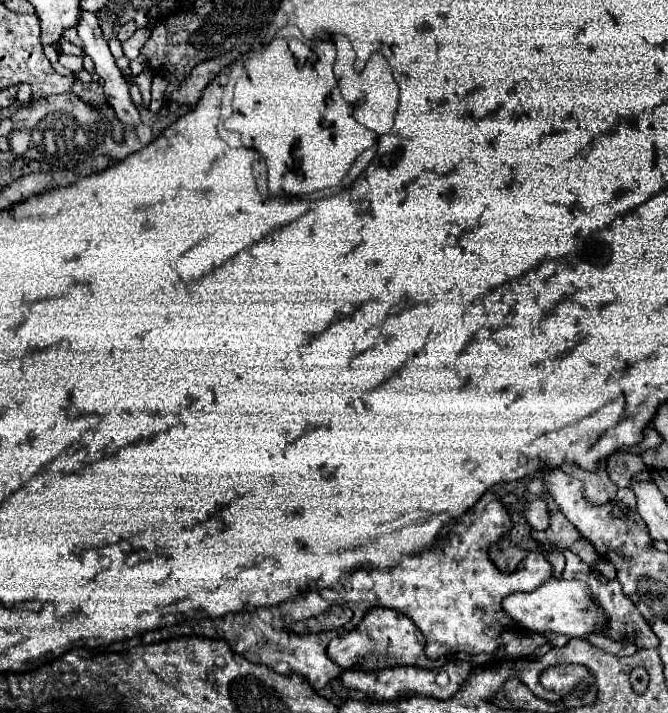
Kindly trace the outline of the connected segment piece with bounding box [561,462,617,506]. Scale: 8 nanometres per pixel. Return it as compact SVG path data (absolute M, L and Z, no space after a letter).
M601 462L597 466L597 472L589 472L589 470L583 470L577 466L569 466L569 464L563 464L561 470L583 482L583 498L591 506L601 506L601 504L613 502L617 488L613 484L609 484L605 462Z

